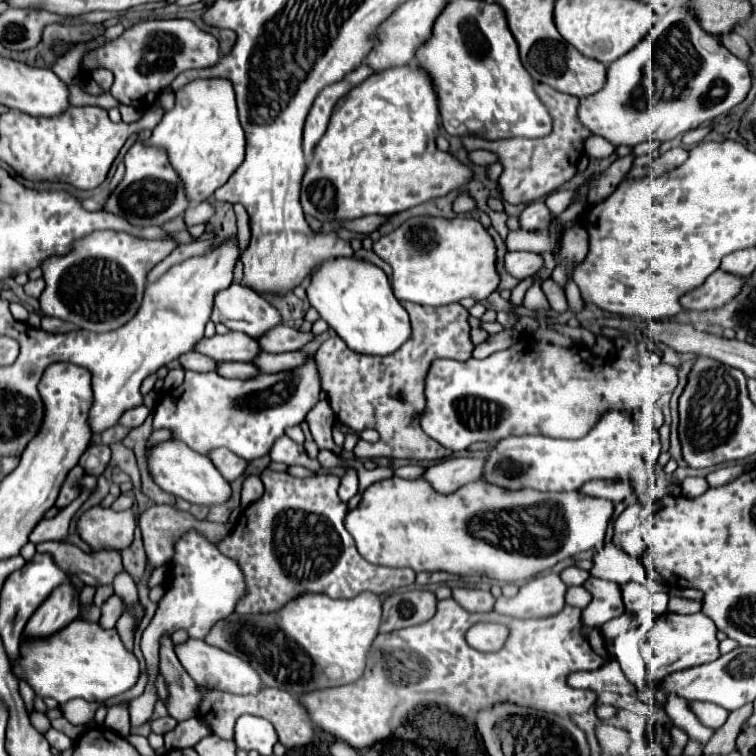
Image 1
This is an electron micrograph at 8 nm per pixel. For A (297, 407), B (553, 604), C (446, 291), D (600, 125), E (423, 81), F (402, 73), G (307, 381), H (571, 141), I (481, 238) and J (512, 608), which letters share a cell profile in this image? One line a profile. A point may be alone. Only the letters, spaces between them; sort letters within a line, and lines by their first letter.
A G
B J
C I
D
E F
H

